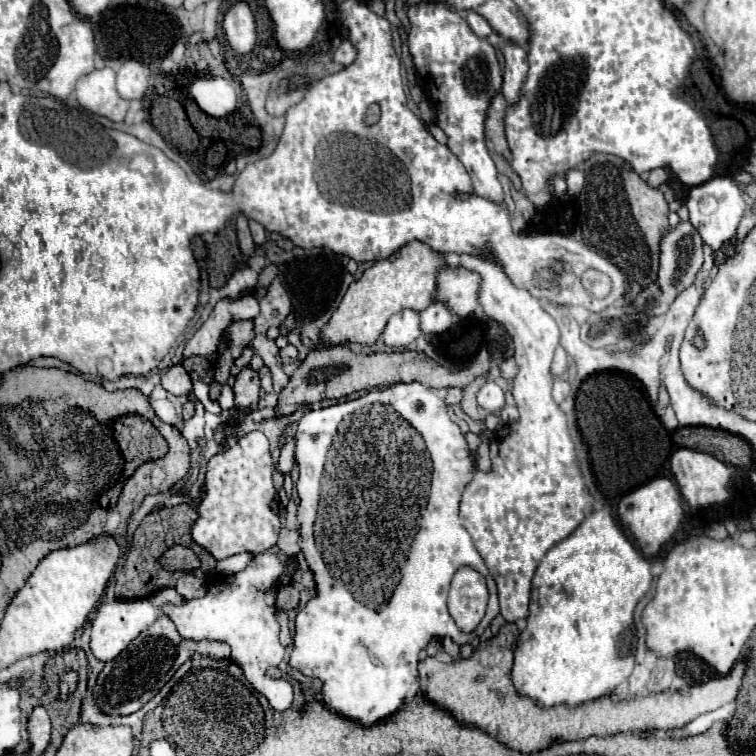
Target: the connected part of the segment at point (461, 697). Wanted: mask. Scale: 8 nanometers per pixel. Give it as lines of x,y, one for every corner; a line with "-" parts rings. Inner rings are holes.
506,623
498,637
488,643
488,655
478,649
468,659
458,659
454,663
444,663
436,657
426,657
420,661
420,691
428,695
430,701
442,705
452,711
460,723
476,725
478,729
490,733
504,745
518,749
522,753
536,753
546,749
554,741
576,741
586,739
590,735
606,737
612,733
626,731
650,731
650,729
674,729
690,723
690,736
707,731
714,723
731,718
731,714
722,714
725,706
736,700
738,689
742,685
742,677
746,671
746,661
742,659
734,665
728,675
714,677
706,683
690,685
688,693
684,691
660,691
644,697
630,697
622,701
612,701
610,695
598,697
594,701
580,703
576,707
554,705
540,707
530,697
516,693
512,685
512,665
514,665
514,649
518,639
518,627
514,623

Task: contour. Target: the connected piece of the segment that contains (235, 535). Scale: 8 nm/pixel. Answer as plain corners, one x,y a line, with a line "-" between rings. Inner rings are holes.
252,431
244,437
240,437
234,445
228,449
216,453
208,465
206,465
206,481
204,481
204,491
202,491
202,501
196,507
198,519
192,523
192,541
200,545
204,551
214,555
216,559
226,559
230,555
250,551
250,553
264,553
272,549
278,541
278,531
280,531
280,517
272,511
272,501
276,497
276,489
272,485
272,469
274,469
274,459
270,457
270,445
264,433

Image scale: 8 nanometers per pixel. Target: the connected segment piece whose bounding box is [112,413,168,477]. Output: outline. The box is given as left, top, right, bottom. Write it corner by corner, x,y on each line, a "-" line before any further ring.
124,415
118,417
112,425
114,437
126,457
124,475
130,477
140,463
158,459
168,453
168,443
158,433
158,429
142,415

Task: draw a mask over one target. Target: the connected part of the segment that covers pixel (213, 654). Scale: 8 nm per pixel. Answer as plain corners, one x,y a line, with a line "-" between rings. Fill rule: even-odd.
160,617
152,627
148,627
146,631
142,631
130,645
128,649
124,649
124,653
120,653
114,661
106,663
106,667
102,669
102,673
98,675
98,683
96,683
96,689
94,689
94,697
100,705
100,709
108,715
130,715
134,711
138,711
142,705
146,705
170,679
172,675
176,673
176,669
192,659
194,653
200,653
204,657
210,657
210,659
230,659
230,647
226,643
220,643
220,641
192,641
192,639
184,639
176,625
168,619
168,617

